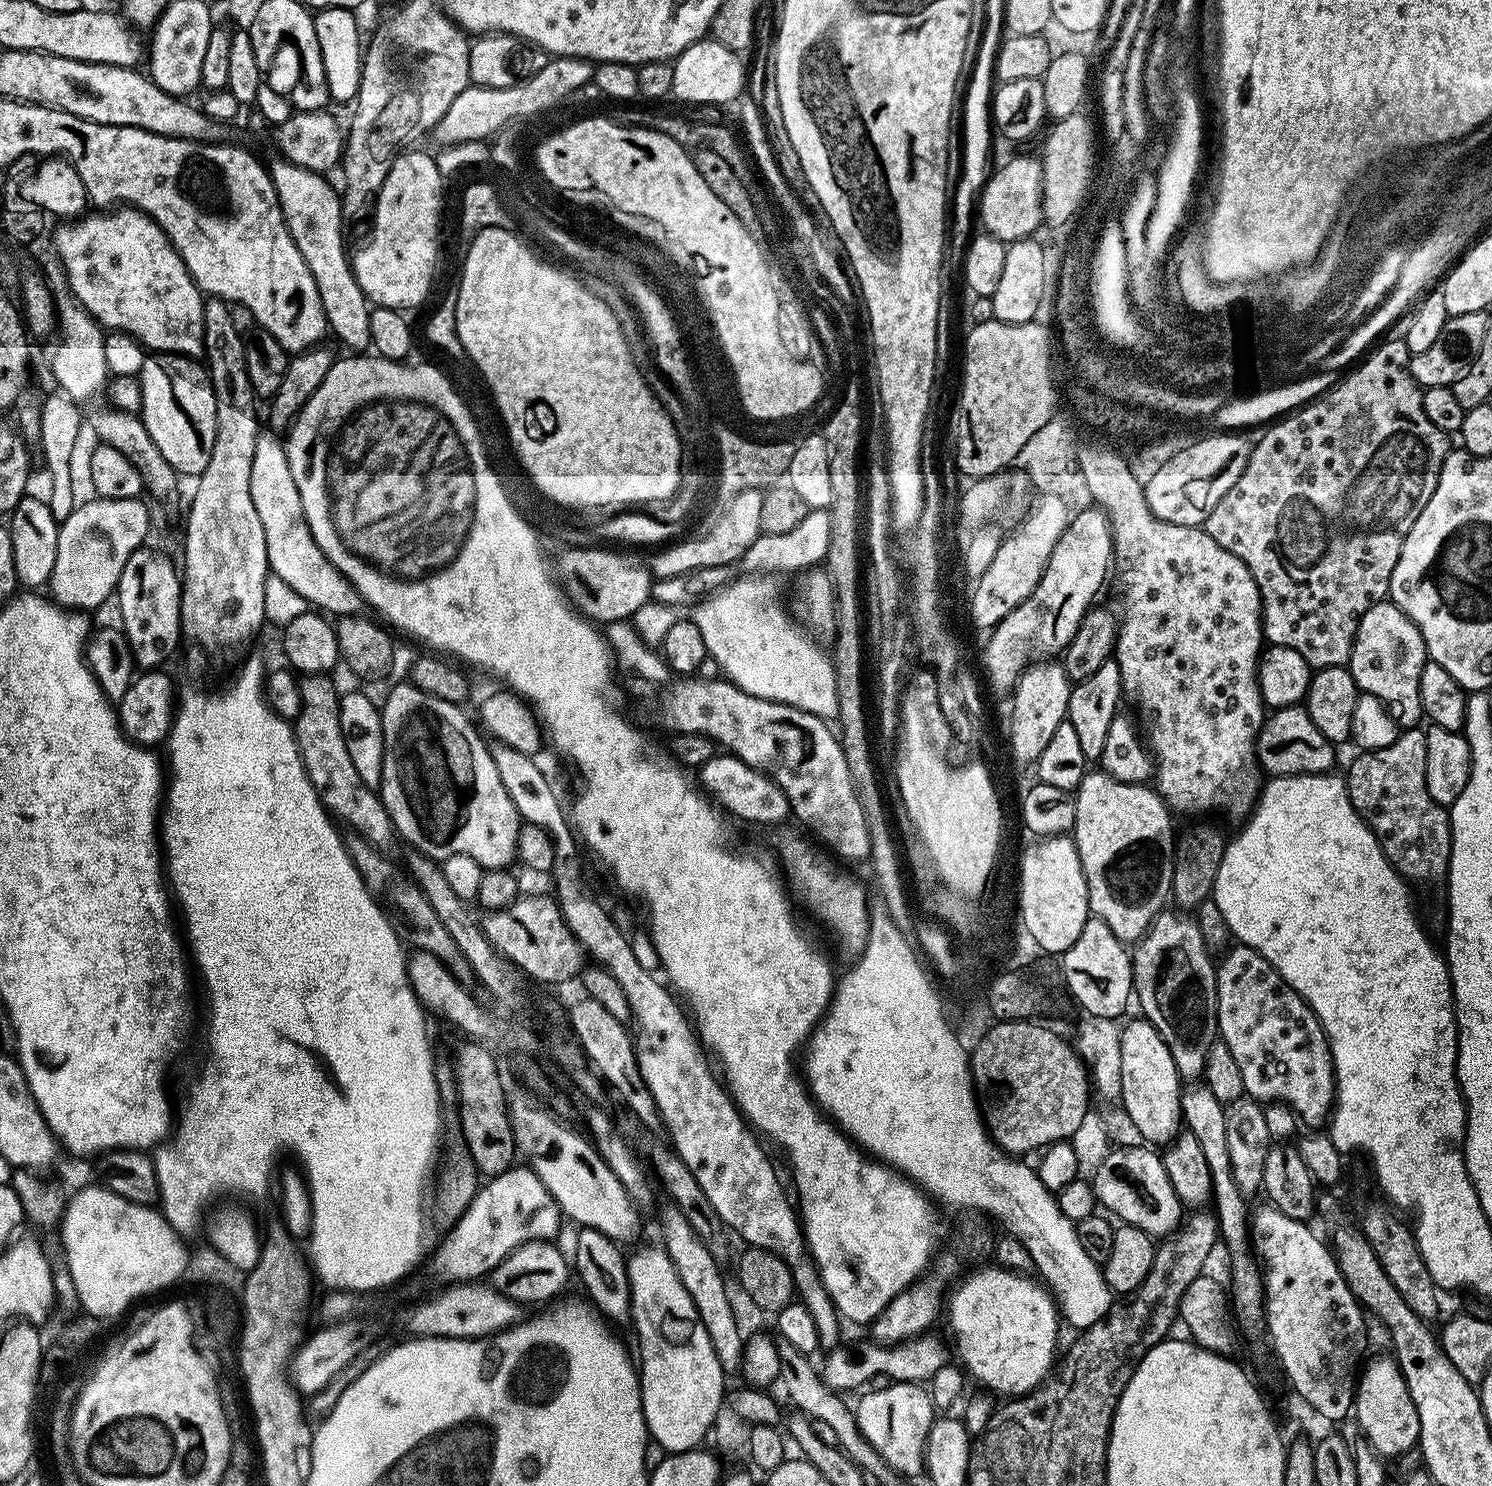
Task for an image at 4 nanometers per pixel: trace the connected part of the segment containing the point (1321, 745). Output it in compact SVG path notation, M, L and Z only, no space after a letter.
M1303 706L1275 709L1265 719L1256 738L1256 758L1269 777L1331 773L1336 752L1337 749L1324 737L1322 730L1314 726L1308 709Z

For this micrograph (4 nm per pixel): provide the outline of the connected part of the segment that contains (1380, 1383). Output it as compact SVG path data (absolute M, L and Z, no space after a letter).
M1389 1355L1376 1356L1365 1361L1356 1385L1353 1413L1361 1430L1376 1450L1374 1452L1381 1457L1398 1456L1419 1443L1421 1423L1417 1407L1410 1398L1409 1388L1401 1373L1394 1370L1394 1362Z

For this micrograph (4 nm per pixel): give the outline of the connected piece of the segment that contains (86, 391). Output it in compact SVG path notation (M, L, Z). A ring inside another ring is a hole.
M57 291L54 299L60 341L53 346L48 364L52 367L53 378L60 383L59 391L75 402L96 400L99 396L101 398L105 395L110 381L104 350L105 329L96 323L82 305L77 304L76 297L71 292Z

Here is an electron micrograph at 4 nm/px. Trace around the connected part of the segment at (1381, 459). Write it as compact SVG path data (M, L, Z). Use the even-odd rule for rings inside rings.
M1400 338L1387 340L1375 350L1369 351L1366 359L1359 365L1361 368L1357 372L1349 371L1349 376L1341 384L1339 381L1323 396L1277 419L1267 429L1269 432L1260 441L1252 444L1252 453L1246 470L1242 470L1242 478L1238 478L1238 482L1234 482L1234 486L1226 490L1222 502L1218 502L1214 510L1210 510L1202 525L1204 531L1210 534L1210 538L1214 538L1218 546L1222 546L1222 550L1230 550L1230 554L1246 562L1260 591L1260 618L1264 625L1265 641L1269 645L1277 644L1290 650L1298 650L1298 654L1302 654L1308 665L1316 670L1347 665L1358 622L1362 614L1370 610L1370 606L1381 603L1388 596L1390 578L1394 574L1394 566L1398 566L1404 536L1410 534L1410 526L1414 526L1418 514L1422 514L1422 506L1430 502L1430 494L1434 494L1434 486L1438 486L1442 462L1450 451L1449 437L1442 430L1438 430L1438 426L1434 426L1434 422L1430 422L1430 418L1426 418L1424 413L1424 393L1409 372L1408 345Z

